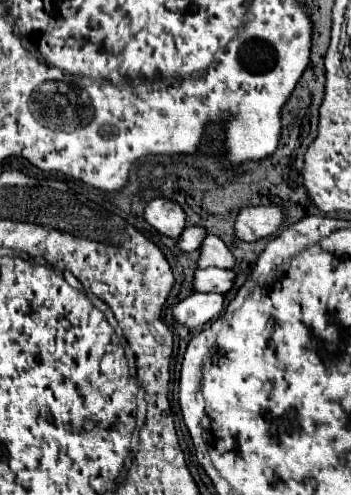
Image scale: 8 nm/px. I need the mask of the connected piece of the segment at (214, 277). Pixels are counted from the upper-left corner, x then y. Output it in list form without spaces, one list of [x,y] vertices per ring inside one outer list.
[[[205,268],[195,270],[193,274],[193,292],[219,292],[227,294],[233,286],[235,272],[221,268]]]

